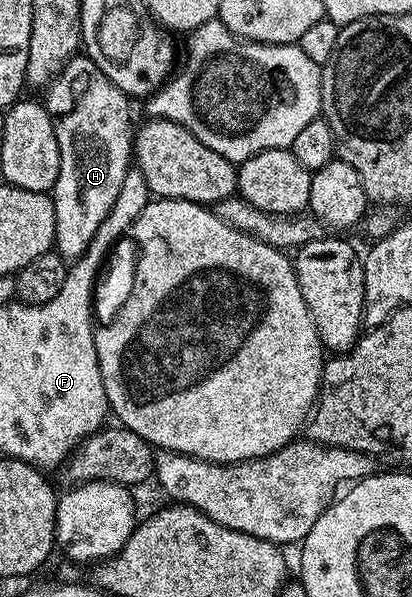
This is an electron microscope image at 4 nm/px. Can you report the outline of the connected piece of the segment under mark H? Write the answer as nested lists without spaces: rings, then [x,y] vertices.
[[[71,63],[65,65],[62,74],[50,82],[44,93],[44,104],[60,147],[60,175],[52,190],[56,215],[54,245],[63,258],[77,259],[88,243],[92,243],[96,227],[104,223],[104,215],[112,211],[120,183],[124,183],[131,168],[132,101],[115,85],[108,84],[101,68],[85,69]]]

